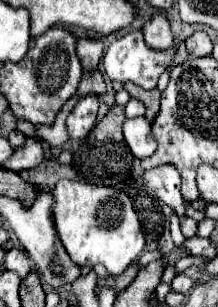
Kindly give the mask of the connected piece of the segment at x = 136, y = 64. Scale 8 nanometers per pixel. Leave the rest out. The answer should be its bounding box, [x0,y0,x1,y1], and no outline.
[102,31,174,89]

